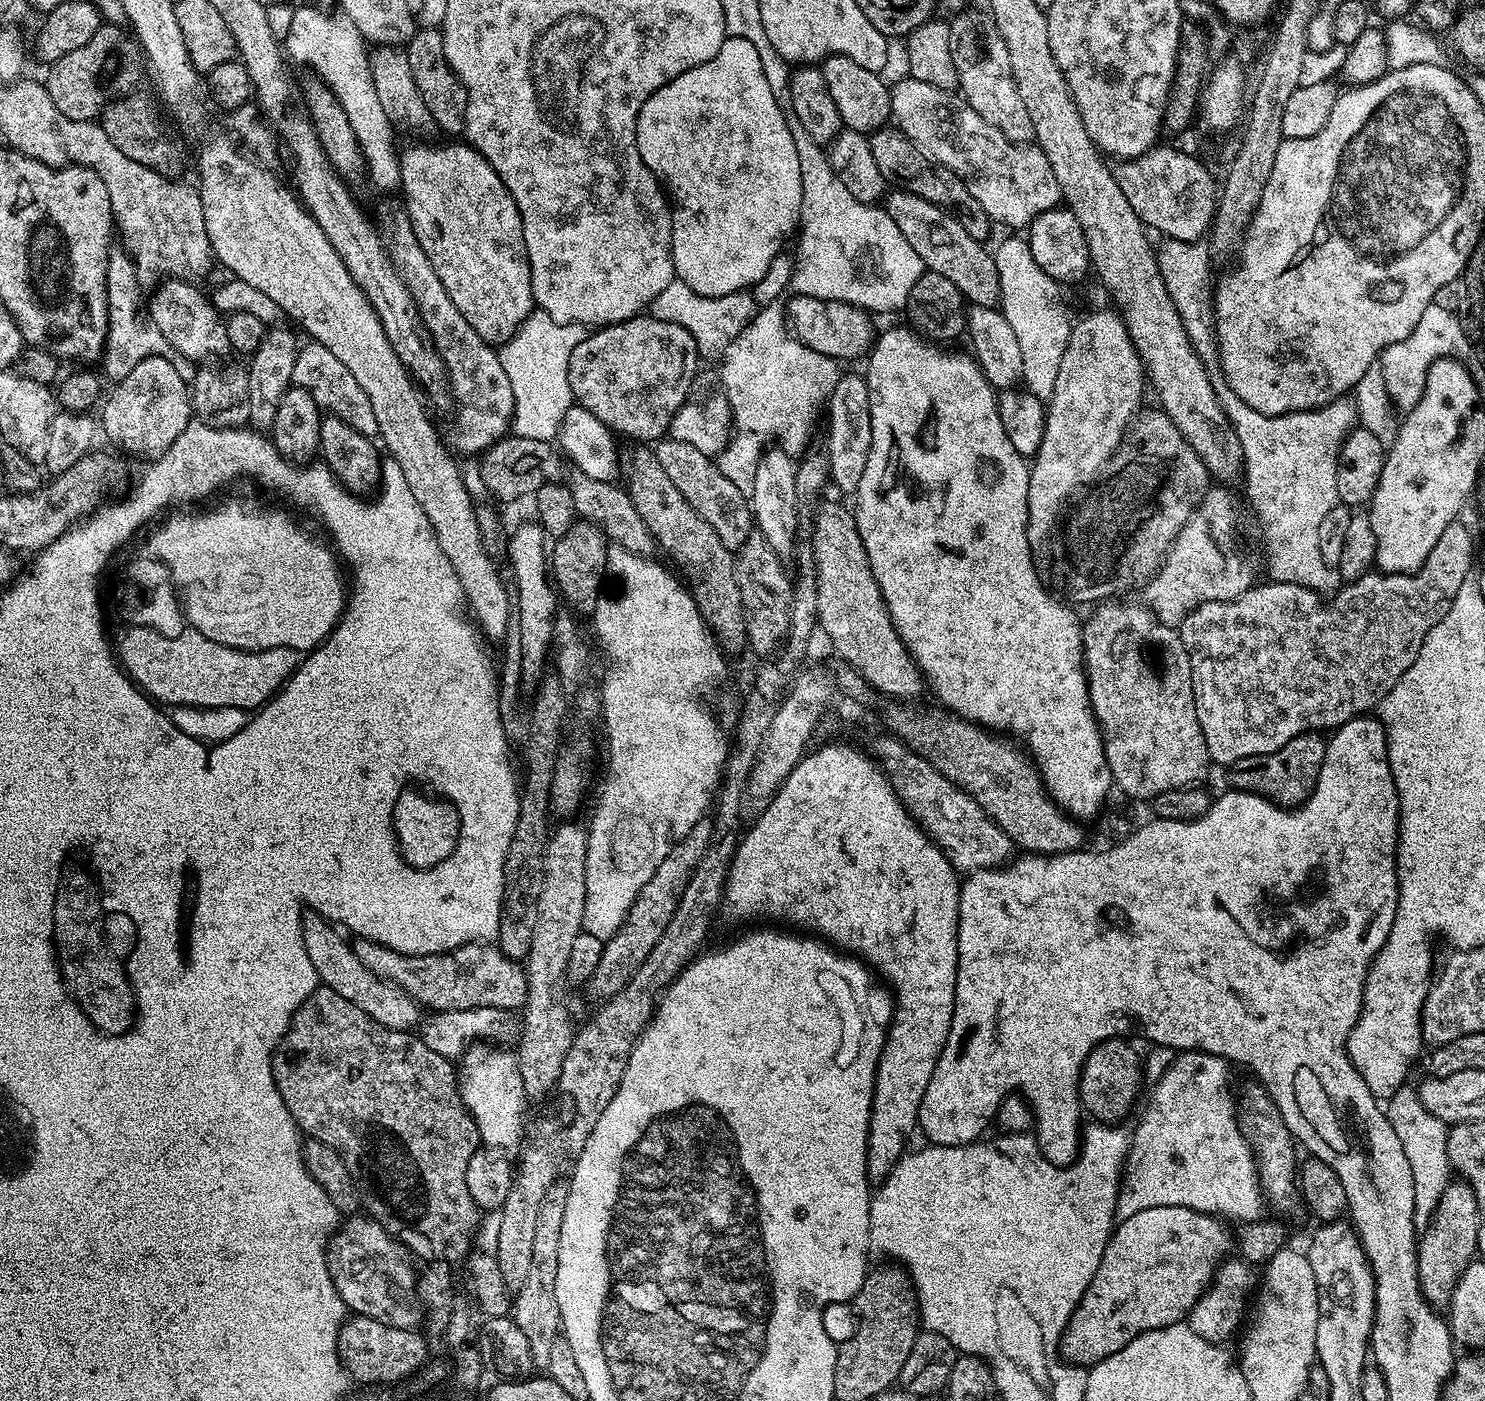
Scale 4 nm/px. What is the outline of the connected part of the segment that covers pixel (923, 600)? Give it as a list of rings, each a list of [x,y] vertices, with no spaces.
[[[903,327],[904,328],[888,328],[881,336],[879,333],[879,335],[875,337],[874,343],[866,356],[866,361],[868,360],[866,379],[868,382],[868,397],[870,398],[870,430],[872,431],[872,437],[870,438],[870,458],[866,460],[866,470],[862,472],[862,482],[857,486],[854,493],[854,499],[856,499],[856,504],[854,503],[854,515],[856,517],[856,529],[858,530],[858,534],[862,534],[862,546],[866,546],[866,554],[870,558],[870,570],[874,570],[874,578],[882,590],[882,598],[890,610],[890,618],[894,622],[894,626],[898,630],[902,642],[908,647],[908,652],[914,658],[914,662],[919,666],[920,671],[924,673],[926,684],[930,692],[933,692],[933,694],[944,703],[941,705],[943,705],[947,711],[962,717],[964,720],[969,720],[972,724],[978,724],[980,727],[989,729],[997,734],[1007,734],[1009,737],[1019,738],[1028,755],[1032,757],[1037,770],[1040,771],[1040,777],[1044,780],[1044,789],[1047,790],[1053,802],[1055,802],[1058,807],[1063,808],[1069,816],[1075,818],[1077,821],[1085,822],[1084,820],[1088,820],[1091,816],[1099,814],[1100,807],[1108,800],[1108,795],[1114,792],[1114,781],[1112,779],[1112,771],[1108,765],[1108,759],[1104,753],[1104,734],[1100,730],[1100,723],[1096,721],[1096,715],[1092,712],[1092,703],[1088,697],[1088,674],[1084,670],[1084,629],[1082,627],[1082,620],[1079,620],[1079,618],[1071,612],[1073,609],[1069,607],[1063,599],[1061,599],[1062,601],[1055,600],[1055,598],[1044,589],[1044,584],[1040,581],[1039,574],[1036,573],[1036,564],[1032,561],[1034,546],[1028,541],[1028,495],[1030,494],[1029,461],[1022,454],[1018,454],[1018,450],[1014,450],[1013,444],[1010,443],[1010,438],[1006,438],[1006,430],[1002,426],[1002,418],[1000,417],[1000,402],[997,389],[993,388],[988,379],[984,377],[984,372],[981,370],[979,364],[976,363],[975,359],[968,354],[963,356],[960,352],[947,352],[947,350],[944,349],[947,347],[937,346],[935,343],[929,342],[911,327]]]

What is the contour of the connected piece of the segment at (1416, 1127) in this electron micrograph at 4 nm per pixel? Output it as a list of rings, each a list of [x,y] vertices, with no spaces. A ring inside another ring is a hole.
[[[1415,1087],[1400,1088],[1386,1100],[1386,1111],[1390,1126],[1394,1126],[1394,1134],[1402,1141],[1402,1150],[1406,1150],[1406,1158],[1410,1161],[1410,1171],[1414,1174],[1414,1218],[1417,1229],[1428,1227],[1432,1216],[1436,1213],[1438,1198],[1442,1198],[1442,1190],[1453,1179],[1452,1164],[1448,1160],[1448,1129],[1426,1106],[1422,1106],[1420,1093]]]

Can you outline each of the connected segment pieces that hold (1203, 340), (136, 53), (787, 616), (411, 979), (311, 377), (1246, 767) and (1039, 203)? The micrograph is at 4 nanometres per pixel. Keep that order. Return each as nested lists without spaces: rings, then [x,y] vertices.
[[[1171,238],[1159,245],[1158,259],[1160,261],[1160,273],[1168,287],[1170,298],[1178,310],[1178,314],[1184,319],[1184,325],[1188,331],[1194,350],[1205,362],[1217,359],[1216,350],[1216,314],[1212,311],[1210,299],[1210,284],[1208,279],[1212,276],[1210,261],[1210,248],[1204,242],[1189,242],[1187,240],[1174,240]]]
[[[104,22],[86,46],[51,64],[46,87],[54,106],[66,118],[95,121],[107,104],[130,96],[141,87],[144,68],[146,72],[146,57],[135,39],[121,25]]]
[[[759,534],[749,536],[738,549],[736,581],[742,594],[744,612],[748,621],[748,643],[760,652],[772,652],[789,639],[792,630],[792,590],[794,580],[784,569],[782,556],[774,551]]]
[[[488,942],[464,944],[451,952],[422,956],[380,945],[382,980],[405,990],[416,1004],[435,1013],[486,1008],[515,1011],[512,1005],[512,968],[517,964],[517,961],[512,961],[500,951],[497,945]]]
[[[317,342],[309,343],[299,349],[294,362],[292,384],[311,394],[317,406],[327,415],[337,416],[342,422],[354,426],[354,430],[358,430],[363,436],[375,437],[378,433],[378,421],[374,419],[374,409],[370,407],[370,398],[366,398],[362,386],[358,386],[350,370],[346,370],[346,366],[342,366],[342,362],[338,362],[338,358],[334,358],[334,354],[330,354],[326,346]]]
[[[1319,731],[1298,734],[1286,746],[1274,750],[1270,754],[1242,758],[1227,769],[1228,780],[1233,789],[1238,792],[1253,792],[1279,804],[1281,808],[1293,809],[1304,803],[1320,777],[1320,767],[1326,754],[1326,740]]]
[[[903,78],[895,85],[891,85],[892,93],[892,120],[895,127],[914,142],[930,159],[935,160],[937,165],[948,168],[974,194],[978,206],[987,214],[989,221],[1005,224],[1008,230],[1024,230],[1031,224],[1038,214],[1057,207],[1062,197],[1058,178],[1054,178],[1054,170],[1050,170],[1050,162],[1046,154],[1035,143],[1015,144],[1002,134],[1002,130],[994,130],[982,114],[978,114],[967,100],[961,98],[955,91],[938,86],[930,86],[930,82],[918,82],[911,78]]]

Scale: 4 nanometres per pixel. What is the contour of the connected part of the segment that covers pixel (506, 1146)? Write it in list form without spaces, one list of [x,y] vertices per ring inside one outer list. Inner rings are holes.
[[[488,1042],[473,1044],[464,1053],[459,1065],[458,1087],[462,1102],[474,1118],[481,1141],[487,1147],[499,1148],[509,1154],[515,1153],[526,1139],[524,1107],[530,1104],[515,1055]]]

